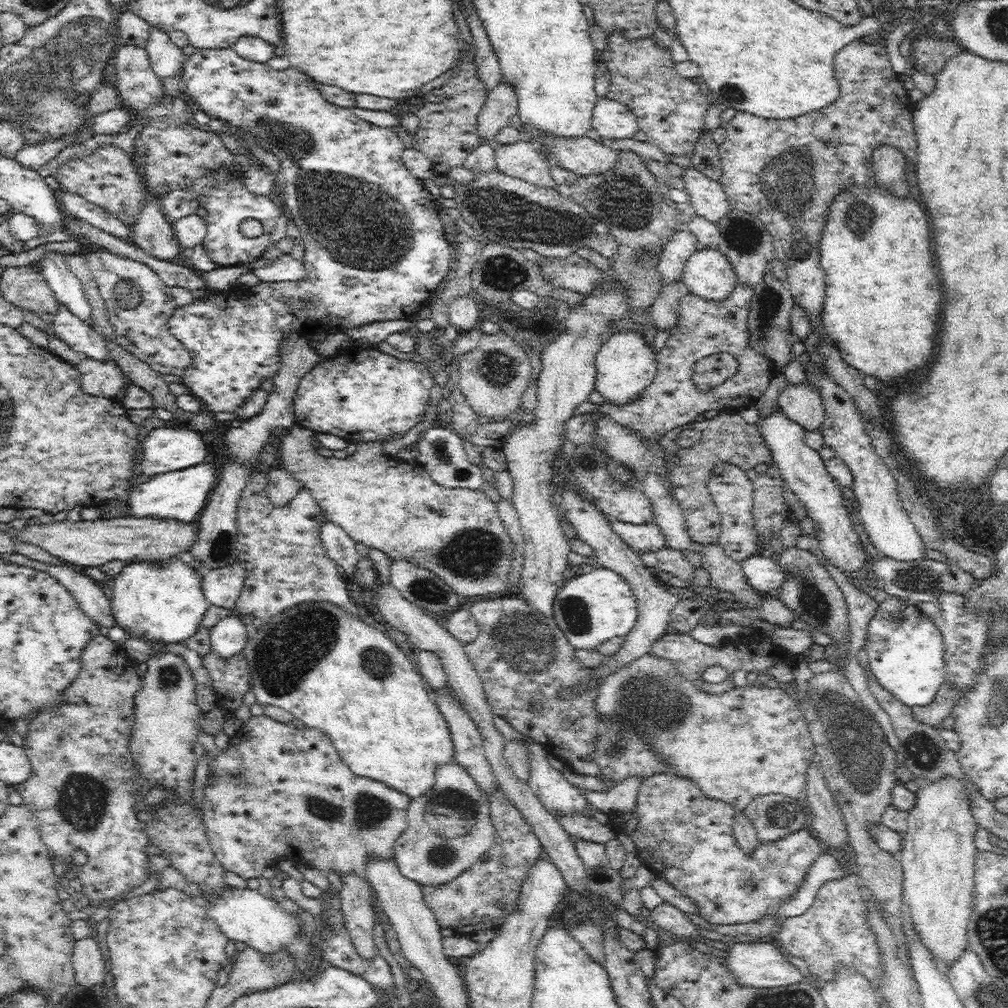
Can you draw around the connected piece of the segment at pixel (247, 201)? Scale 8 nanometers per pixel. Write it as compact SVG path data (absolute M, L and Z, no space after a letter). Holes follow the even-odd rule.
M218 171L214 173L206 173L199 176L199 179L186 187L190 194L199 196L198 202L200 210L198 214L204 214L206 220L207 233L204 240L204 247L210 258L217 266L236 266L246 265L254 262L257 258L262 257L262 254L270 246L270 234L274 230L277 220L286 213L276 207L274 200L271 200L268 195L254 195L242 185L240 177L236 177L231 181L218 181ZM248 218L256 218L260 220L264 226L264 234L258 238L246 238L240 232L240 224Z

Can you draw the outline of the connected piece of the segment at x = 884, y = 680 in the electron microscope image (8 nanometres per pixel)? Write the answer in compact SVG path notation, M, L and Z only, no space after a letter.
M888 597L883 603L878 602L873 620L869 623L864 650L867 652L871 674L880 682L880 687L896 696L897 700L912 707L926 706L935 700L946 678L943 636L936 623L924 615L916 604L907 600Z

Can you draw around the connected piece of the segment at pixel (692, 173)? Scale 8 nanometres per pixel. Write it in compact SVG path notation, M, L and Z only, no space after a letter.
M694 167L684 168L681 178L695 215L718 223L732 210L719 180L708 178Z

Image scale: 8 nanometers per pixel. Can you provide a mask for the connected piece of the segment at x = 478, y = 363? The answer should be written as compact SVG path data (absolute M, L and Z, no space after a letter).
M504 331L498 334L483 333L476 348L466 352L459 362L455 383L476 415L488 417L492 422L500 421L520 406L529 386L532 366L522 344Z

